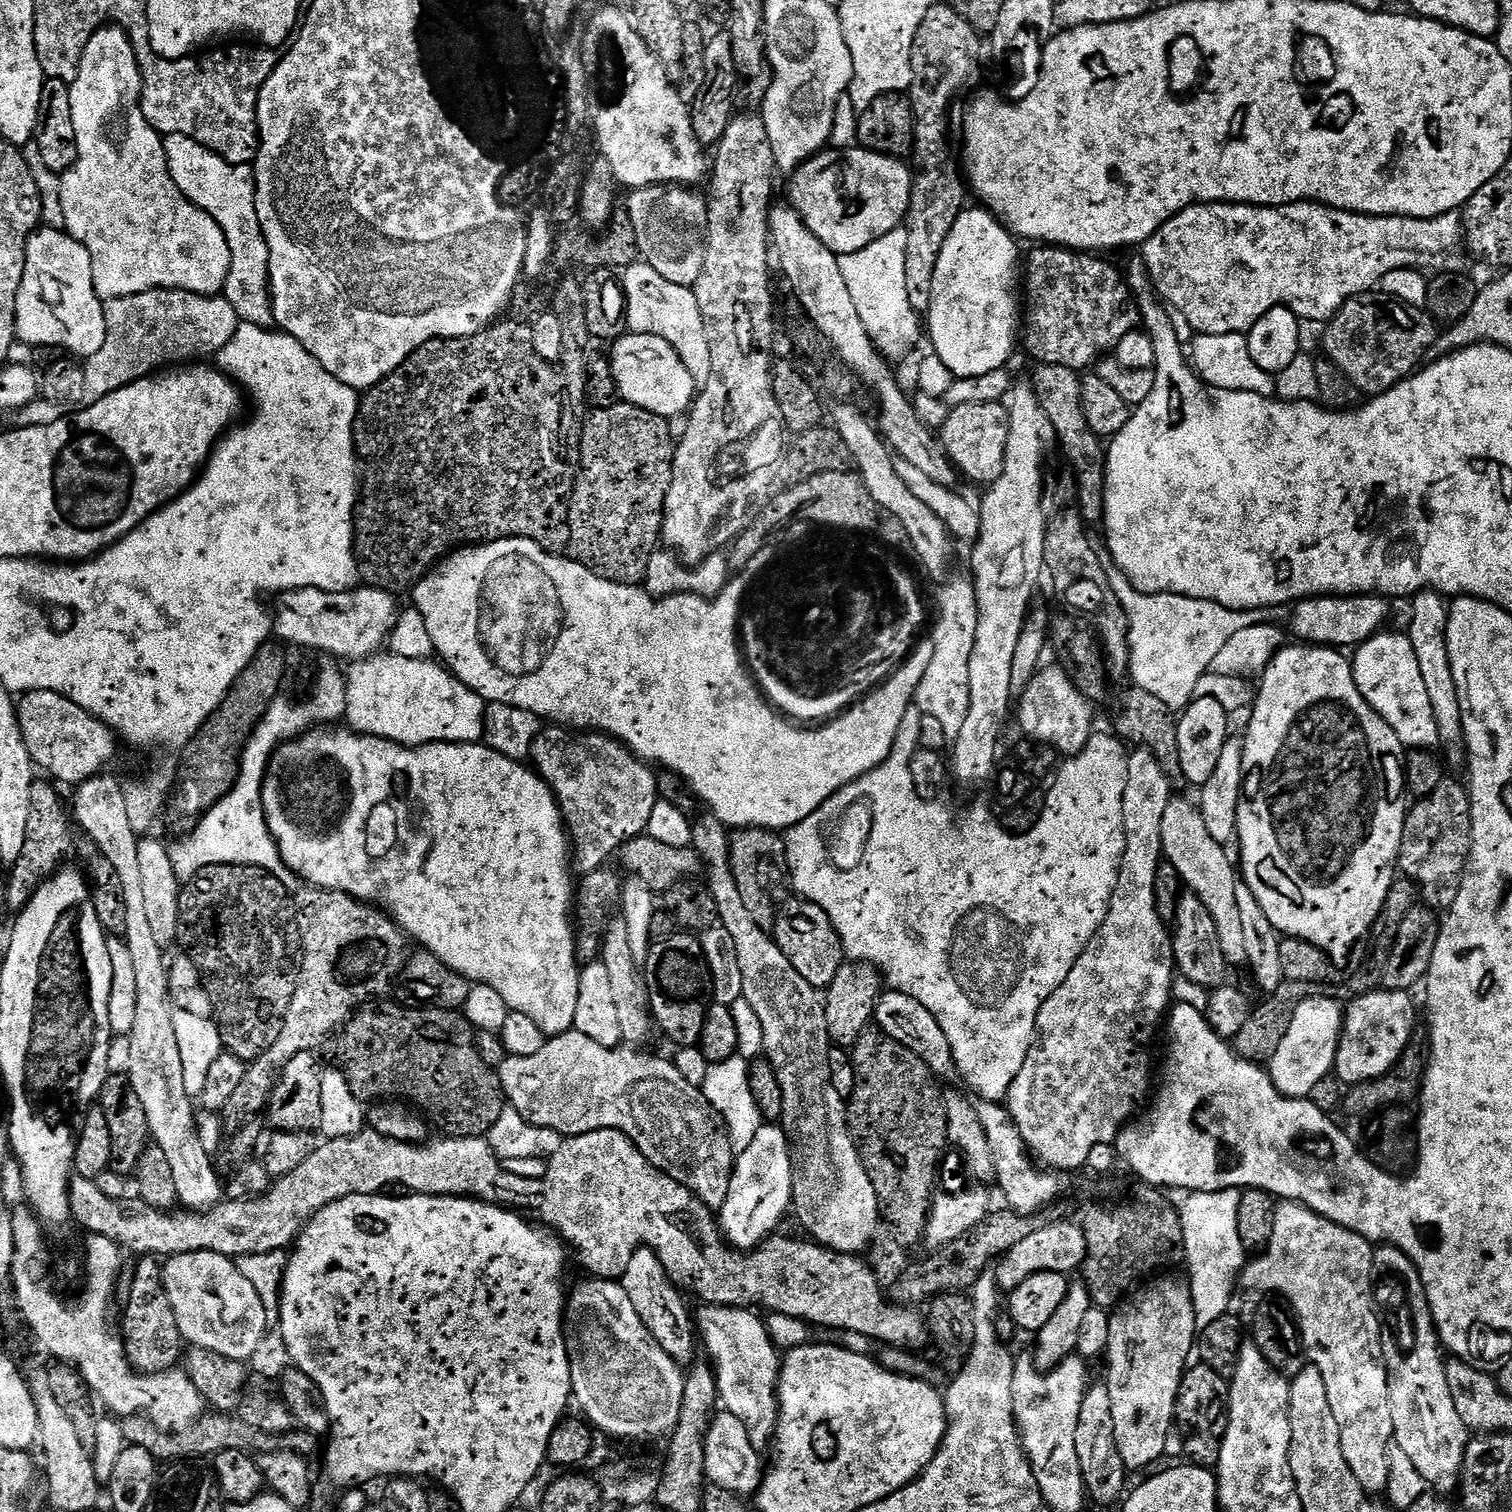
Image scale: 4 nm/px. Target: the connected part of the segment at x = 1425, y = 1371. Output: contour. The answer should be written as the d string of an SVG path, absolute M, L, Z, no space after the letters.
M1380 1246L1372 1253L1372 1267L1390 1279L1396 1280L1398 1287L1404 1291L1401 1302L1400 1320L1385 1319L1380 1326L1380 1341L1384 1351L1384 1361L1388 1367L1388 1385L1390 1386L1390 1418L1394 1418L1394 1444L1414 1462L1414 1470L1422 1474L1425 1485L1432 1484L1437 1493L1455 1493L1458 1488L1460 1472L1464 1469L1464 1455L1468 1449L1470 1433L1462 1422L1458 1409L1454 1406L1454 1397L1450 1395L1450 1385L1446 1383L1445 1357L1440 1357L1442 1345L1436 1334L1436 1323L1432 1320L1432 1311L1426 1298L1426 1290L1422 1286L1422 1278L1402 1250L1391 1246Z

